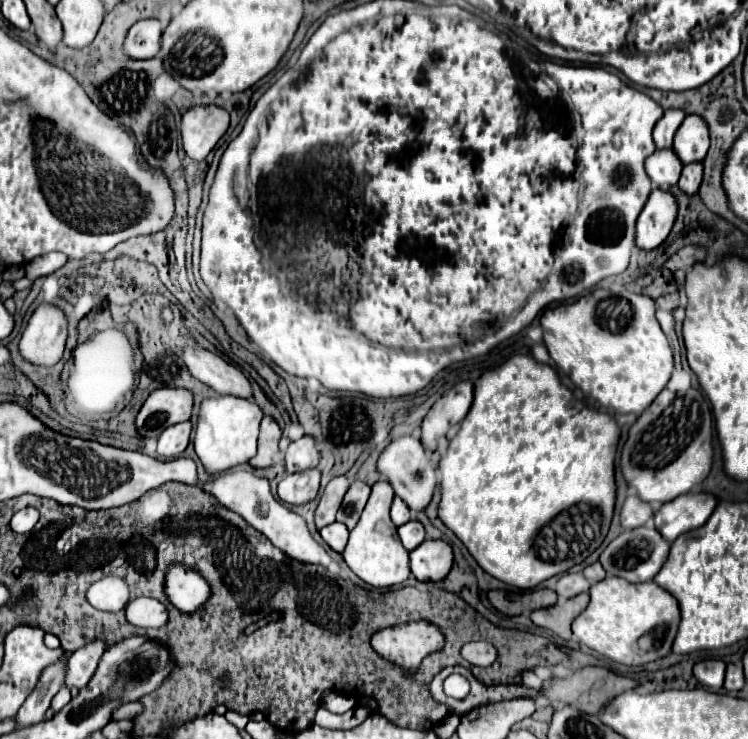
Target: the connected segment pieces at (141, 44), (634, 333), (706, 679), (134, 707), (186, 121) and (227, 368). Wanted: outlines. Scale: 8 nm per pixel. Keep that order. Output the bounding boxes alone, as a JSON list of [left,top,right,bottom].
[[124,20,162,60],[540,288,672,414],[694,660,726,690],[114,704,142,720],[182,104,230,160],[182,348,254,400]]

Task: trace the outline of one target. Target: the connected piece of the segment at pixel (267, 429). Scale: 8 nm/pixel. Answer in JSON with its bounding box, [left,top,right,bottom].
[250,416,282,468]

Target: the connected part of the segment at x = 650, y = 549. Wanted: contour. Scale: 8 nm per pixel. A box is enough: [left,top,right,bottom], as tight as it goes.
[600,526,670,582]

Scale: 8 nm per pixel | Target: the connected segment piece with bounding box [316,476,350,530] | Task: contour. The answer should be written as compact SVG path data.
M338 476L338 478L328 482L328 486L326 486L326 490L320 498L320 504L316 508L316 526L318 526L318 530L334 522L334 516L336 516L348 488L350 488L350 482L348 482L346 476Z

